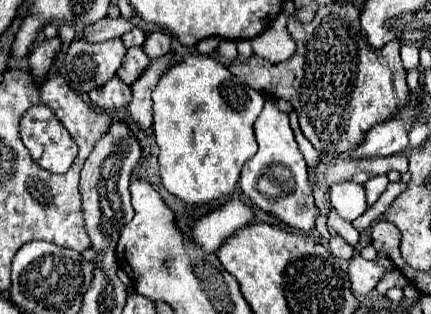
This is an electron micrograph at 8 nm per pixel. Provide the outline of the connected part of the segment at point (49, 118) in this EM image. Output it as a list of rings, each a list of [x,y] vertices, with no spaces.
[[[36,103],[24,113],[24,117],[20,119],[20,139],[26,145],[26,149],[30,151],[32,159],[50,173],[68,171],[78,153],[78,147],[74,139],[70,137],[70,133],[66,131],[66,127],[56,119],[56,113],[44,103]]]

